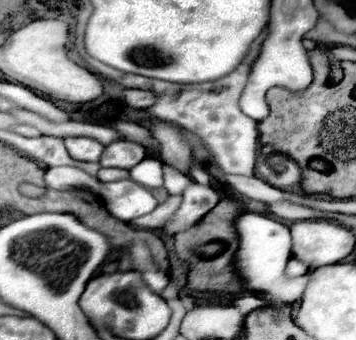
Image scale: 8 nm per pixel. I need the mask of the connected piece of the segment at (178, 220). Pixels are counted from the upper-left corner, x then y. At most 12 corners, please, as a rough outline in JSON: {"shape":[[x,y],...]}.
{"shape":[[191,182],[161,230],[175,236],[197,224],[217,202],[211,186]]}

